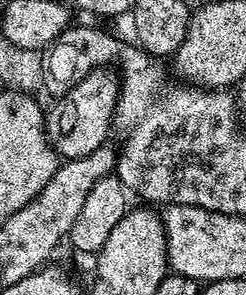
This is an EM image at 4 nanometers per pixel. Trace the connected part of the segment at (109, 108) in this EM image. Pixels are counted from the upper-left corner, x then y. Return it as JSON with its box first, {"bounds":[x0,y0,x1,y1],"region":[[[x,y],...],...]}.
{"bounds":[46,69,120,160],"region":[[[95,69],[85,75],[68,93],[57,96],[54,108],[46,115],[46,133],[50,143],[63,160],[88,157],[102,147],[110,135],[110,123],[115,122],[114,110],[118,108],[120,75],[114,69]]]}

